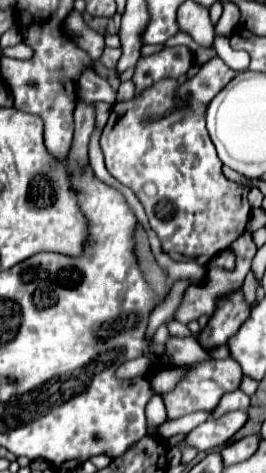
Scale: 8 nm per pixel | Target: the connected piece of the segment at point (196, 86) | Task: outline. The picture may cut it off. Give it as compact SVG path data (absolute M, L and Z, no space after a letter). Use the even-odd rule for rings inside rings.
M212 59L212 61L208 61L206 65L200 67L200 71L196 73L196 77L192 77L190 81L186 81L186 83L180 85L180 87L178 87L176 81L160 81L160 83L156 83L154 87L150 87L148 91L144 91L144 95L140 95L140 99L134 97L134 99L126 101L126 103L114 105L114 109L112 109L112 113L110 113L110 119L108 119L108 123L106 123L104 131L102 131L102 137L100 137L100 147L102 147L102 153L104 153L106 169L110 171L110 175L112 175L114 179L118 179L122 185L126 185L126 187L130 187L130 189L134 191L134 195L140 199L140 203L142 203L144 209L146 209L150 227L156 231L156 235L158 235L158 239L160 239L160 243L162 243L164 253L168 253L168 255L170 255L172 259L176 259L176 261L196 259L200 265L208 265L220 251L228 249L228 247L232 245L232 241L238 239L240 231L242 231L242 233L246 231L246 223L248 223L248 219L250 219L250 205L248 205L248 199L246 199L248 189L244 189L244 187L240 187L240 185L236 185L236 183L232 183L232 181L228 181L228 179L222 175L222 171L220 171L222 163L220 163L220 159L218 159L218 155L216 155L216 151L214 151L214 145L212 145L212 141L210 141L210 137L208 137L208 133L206 133L206 129L204 129L204 117L202 117L202 111L204 111L204 107L208 105L208 99L212 99L212 95L216 95L216 91L220 91L234 75L236 75L236 71L228 69L220 59ZM176 87L178 87L180 97L190 105L190 109L184 111L184 113L172 103L172 93L174 93ZM158 107L172 109L174 113L172 113L170 117L158 117L158 115L160 115L160 113L158 113Z

